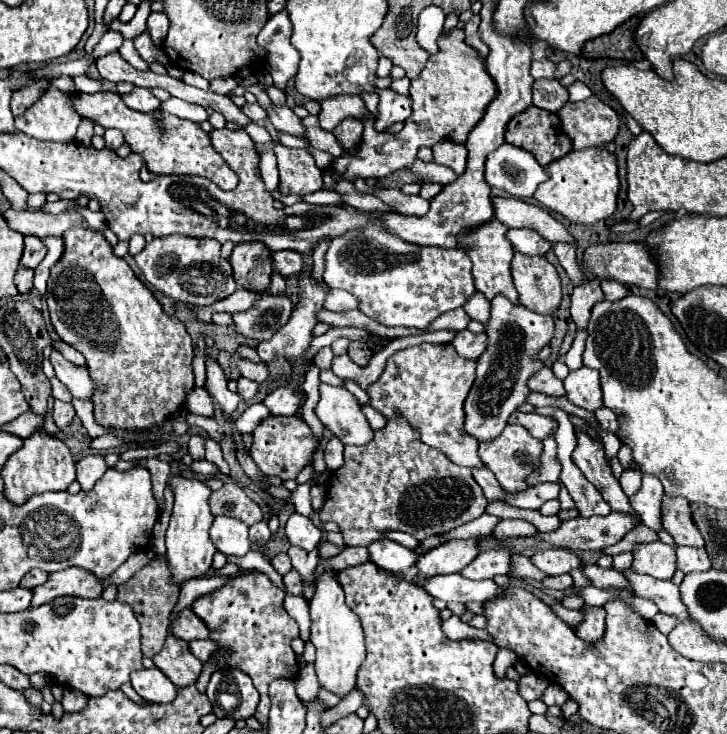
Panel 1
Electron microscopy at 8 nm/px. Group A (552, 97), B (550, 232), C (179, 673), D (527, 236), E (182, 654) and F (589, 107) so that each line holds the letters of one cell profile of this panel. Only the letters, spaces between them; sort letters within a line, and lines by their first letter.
A
B
C E
D
F

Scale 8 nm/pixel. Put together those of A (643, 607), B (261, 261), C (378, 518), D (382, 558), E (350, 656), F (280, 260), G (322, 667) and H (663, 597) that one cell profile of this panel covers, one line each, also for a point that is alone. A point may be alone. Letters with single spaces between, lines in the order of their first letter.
A
B
C
D
E G
F
H

